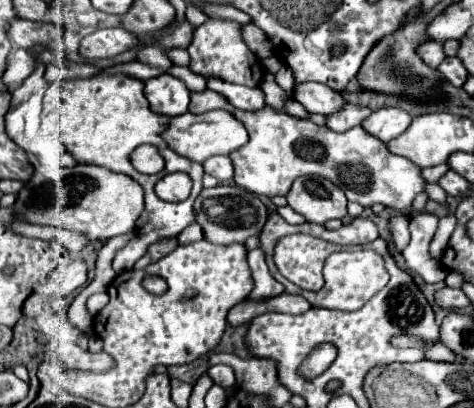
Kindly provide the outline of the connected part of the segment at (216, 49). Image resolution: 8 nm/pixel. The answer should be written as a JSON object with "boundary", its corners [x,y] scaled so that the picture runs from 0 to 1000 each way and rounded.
{"boundary":[[[439,47],[430,61],[422,61],[409,76],[397,130],[401,130],[401,174],[414,184],[460,189],[468,199],[502,203],[502,208],[519,208],[519,213],[544,213],[553,199],[557,179],[553,179],[549,159],[540,154],[544,140],[511,100],[506,61],[494,51]]]}

